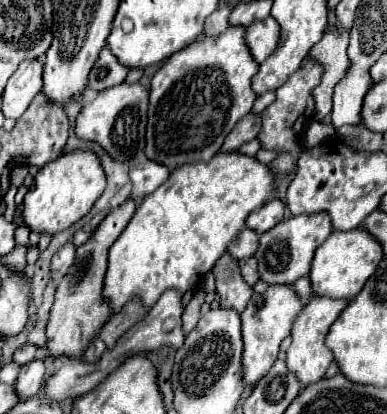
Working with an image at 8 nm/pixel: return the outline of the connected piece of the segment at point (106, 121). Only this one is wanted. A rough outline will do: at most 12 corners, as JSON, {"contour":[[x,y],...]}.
{"contour":[[120,83],[76,117],[114,161],[144,151],[148,91]]}

